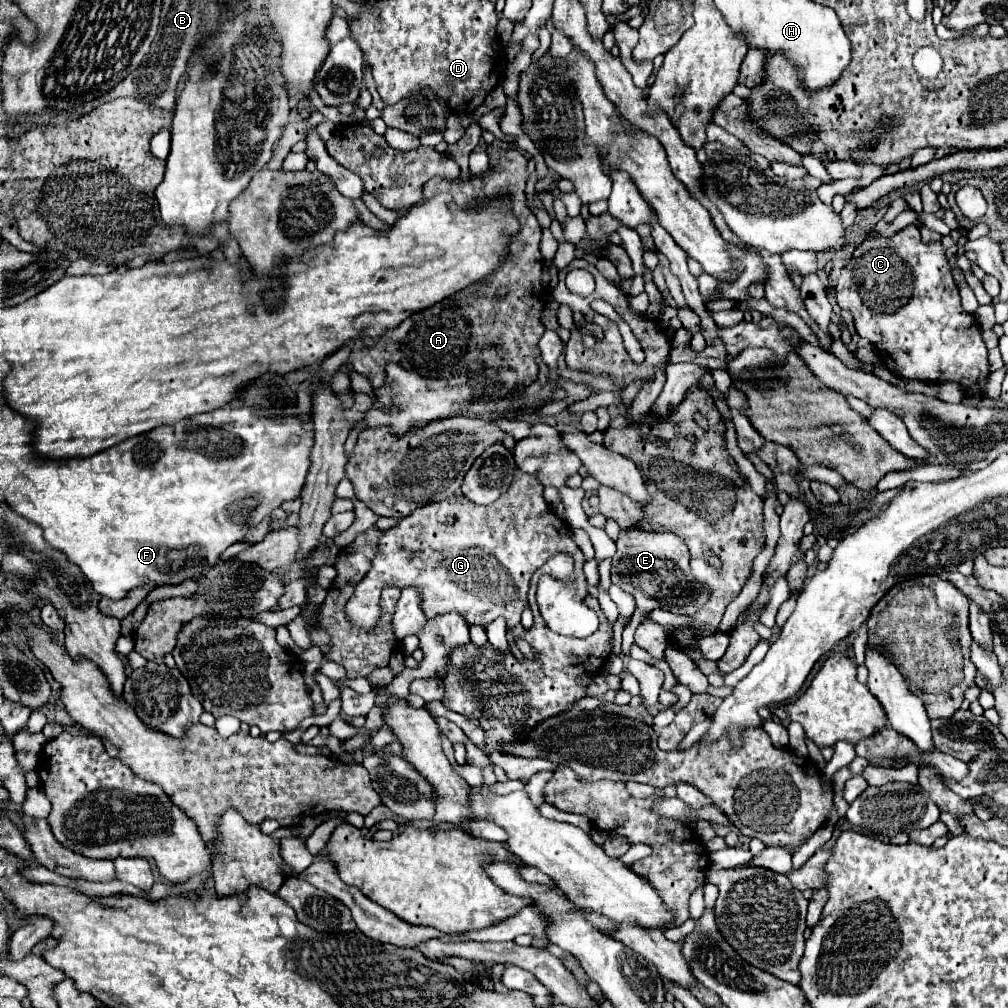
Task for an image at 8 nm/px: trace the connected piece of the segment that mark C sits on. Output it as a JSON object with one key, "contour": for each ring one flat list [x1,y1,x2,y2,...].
{"contour":[[914,224,892,238,868,238,858,246,836,284,836,302,852,314,856,332,878,348,892,374,908,380,956,382,970,398,984,394,990,364,980,324,962,308,946,248,940,242,924,244]]}

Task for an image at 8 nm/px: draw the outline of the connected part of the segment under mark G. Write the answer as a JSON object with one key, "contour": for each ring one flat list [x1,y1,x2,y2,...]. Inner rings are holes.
{"contour":[[516,470,508,492,490,504,490,508,478,508,458,494,416,508,410,516,398,520,380,536,378,554,372,558,370,572,346,604,348,620,356,626,376,626,380,592,388,586,398,586,418,588,422,612,426,612,428,618,456,610,470,626,488,626,494,618,504,616,508,628,512,628,520,622,520,612,526,606,532,574,558,552,566,552,574,558,578,594,588,596,582,572,584,556,570,538,566,522,558,518,542,498,542,490,544,486,536,476],[448,516,454,518,452,524,446,524]]}

